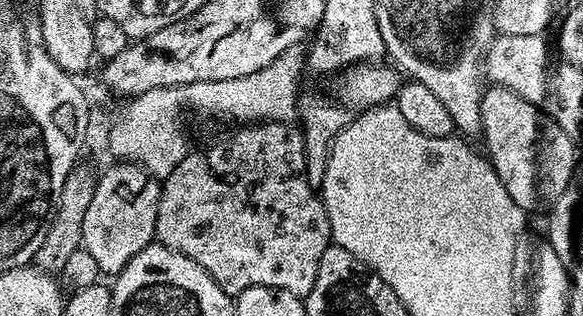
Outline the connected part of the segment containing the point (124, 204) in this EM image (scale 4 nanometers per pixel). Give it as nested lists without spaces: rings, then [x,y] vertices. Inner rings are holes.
[[[112,164],[106,171],[99,173],[95,181],[95,191],[92,192],[92,202],[88,205],[88,212],[84,215],[83,238],[81,249],[96,259],[100,264],[103,275],[116,276],[144,247],[155,241],[156,212],[162,187],[159,179],[154,178],[149,171],[135,164]]]

